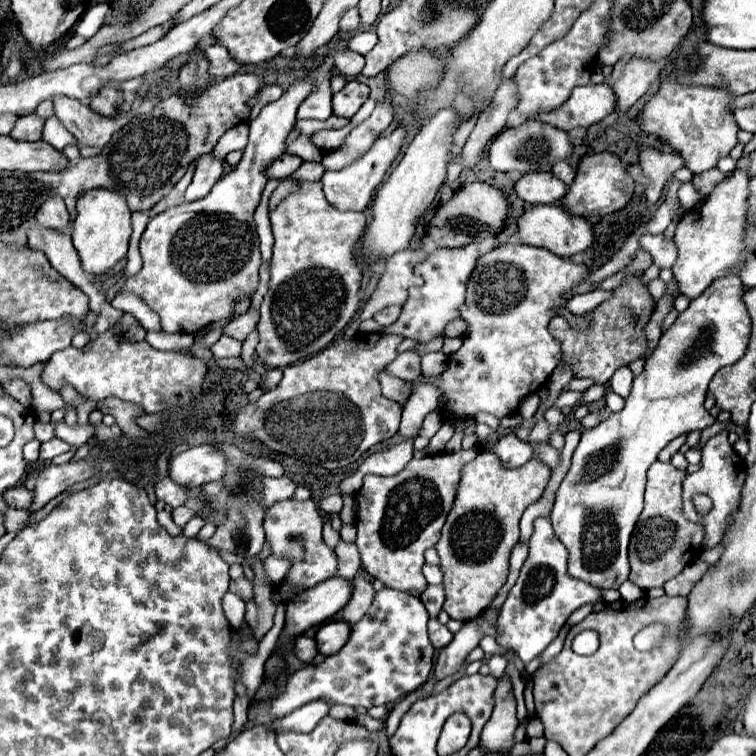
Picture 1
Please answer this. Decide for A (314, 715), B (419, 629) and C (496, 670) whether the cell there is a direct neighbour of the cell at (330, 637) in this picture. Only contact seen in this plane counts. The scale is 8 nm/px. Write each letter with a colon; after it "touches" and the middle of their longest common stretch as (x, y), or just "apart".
A: apart
B: touches (343, 645)
C: apart

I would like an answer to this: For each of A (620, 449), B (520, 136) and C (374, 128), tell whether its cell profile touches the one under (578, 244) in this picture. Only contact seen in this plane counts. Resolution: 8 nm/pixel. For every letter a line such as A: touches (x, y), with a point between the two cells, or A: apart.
A: apart
B: apart
C: apart

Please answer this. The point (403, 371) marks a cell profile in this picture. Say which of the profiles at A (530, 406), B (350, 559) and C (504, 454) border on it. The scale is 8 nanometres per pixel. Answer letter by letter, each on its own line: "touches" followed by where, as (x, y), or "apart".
A: apart
B: apart
C: apart

